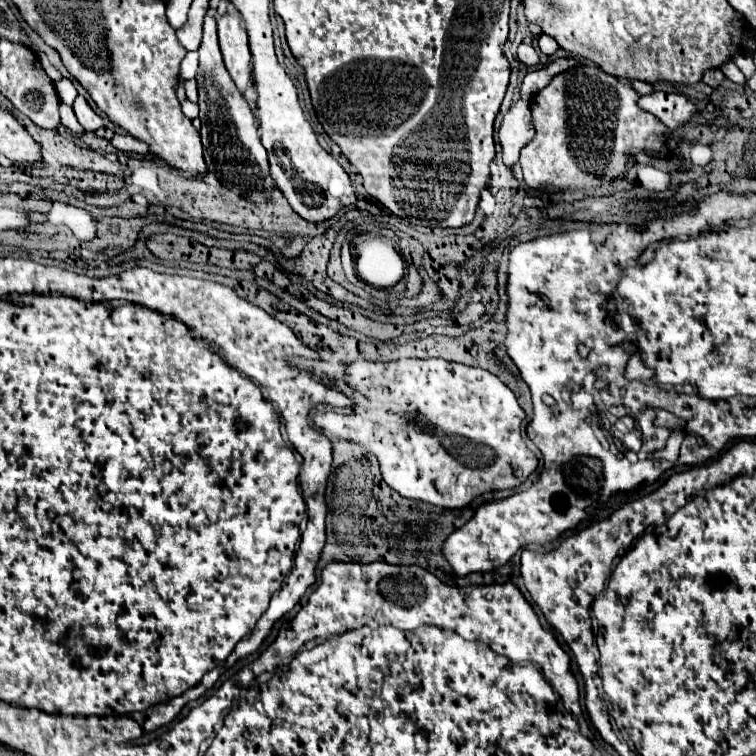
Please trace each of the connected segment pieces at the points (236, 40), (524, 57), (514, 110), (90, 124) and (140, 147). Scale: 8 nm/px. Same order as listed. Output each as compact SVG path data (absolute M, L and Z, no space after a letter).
M229 10L225 16L217 18L219 26L219 46L225 58L225 66L235 82L235 86L245 92L251 84L251 52L247 44L245 20L237 10Z
M519 44L519 50L517 50L517 58L519 62L523 62L525 66L535 66L539 62L539 54L533 50L533 46L529 44Z
M517 100L509 112L503 116L501 128L499 128L499 142L501 142L501 154L503 164L507 168L513 168L519 162L519 152L533 140L533 124L531 124L531 108L529 102Z
M77 96L73 102L73 110L75 116L79 120L79 124L87 130L87 132L95 132L99 128L103 128L103 120L93 112L93 108L87 104L87 100L83 96Z
M115 134L111 138L111 146L119 152L133 152L133 154L147 154L147 144L131 138L129 134Z

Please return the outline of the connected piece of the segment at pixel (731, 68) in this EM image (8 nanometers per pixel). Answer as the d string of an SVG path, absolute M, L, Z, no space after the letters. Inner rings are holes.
M727 62L723 68L721 68L721 72L731 80L731 82L735 82L735 84L741 84L741 86L745 86L745 76L741 74L741 70L733 64L733 62Z

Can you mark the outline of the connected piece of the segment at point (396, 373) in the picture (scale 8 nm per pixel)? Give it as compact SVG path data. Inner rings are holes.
M357 358L347 366L345 378L353 388L367 396L367 410L363 414L349 416L321 412L315 416L315 426L325 434L363 444L377 456L383 480L405 498L423 500L439 508L465 508L475 496L519 486L537 468L537 458L529 452L521 436L525 412L515 394L495 374L483 368L471 368L441 358L403 358L397 362L377 364Z

